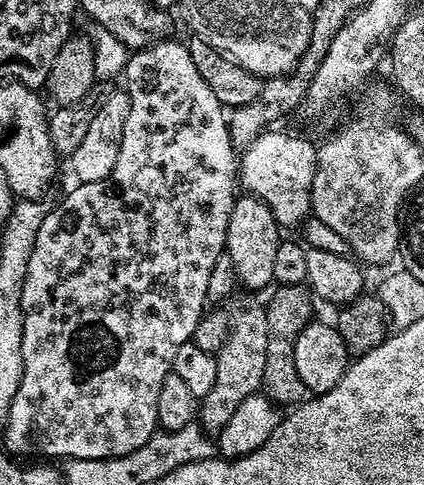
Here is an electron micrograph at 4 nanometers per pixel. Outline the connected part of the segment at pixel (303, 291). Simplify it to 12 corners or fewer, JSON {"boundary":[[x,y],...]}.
{"boundary":[[277,285],[265,303],[263,393],[280,406],[308,394],[295,344],[311,321],[309,289]]}

